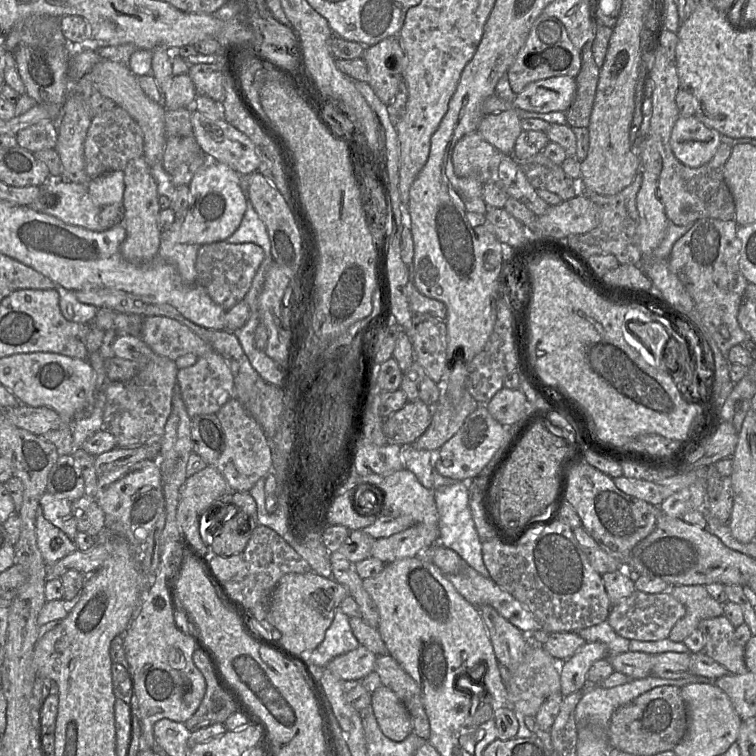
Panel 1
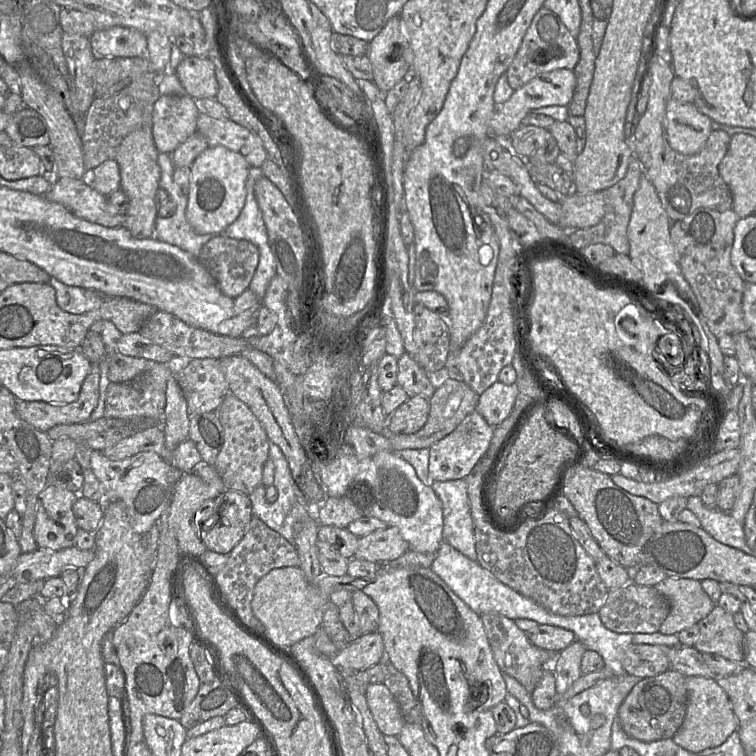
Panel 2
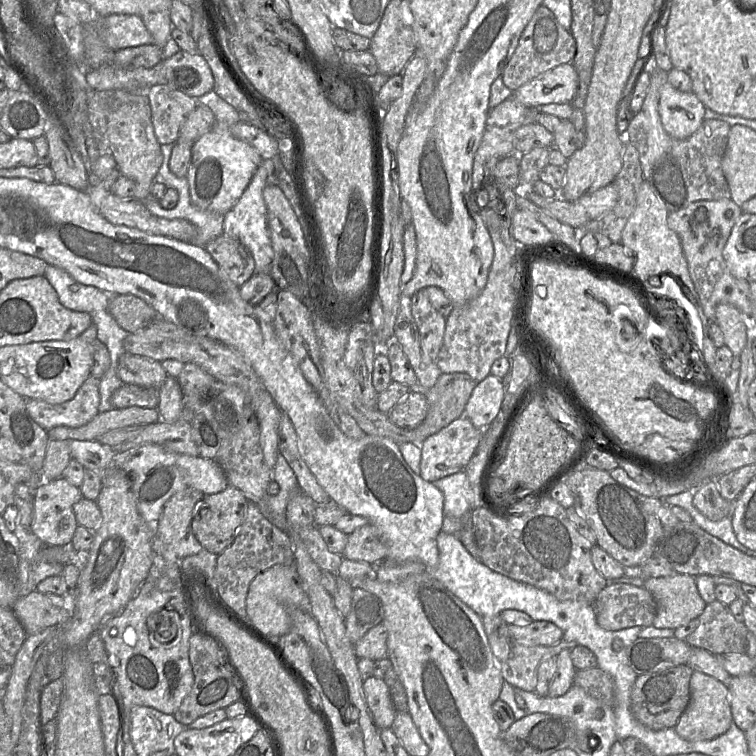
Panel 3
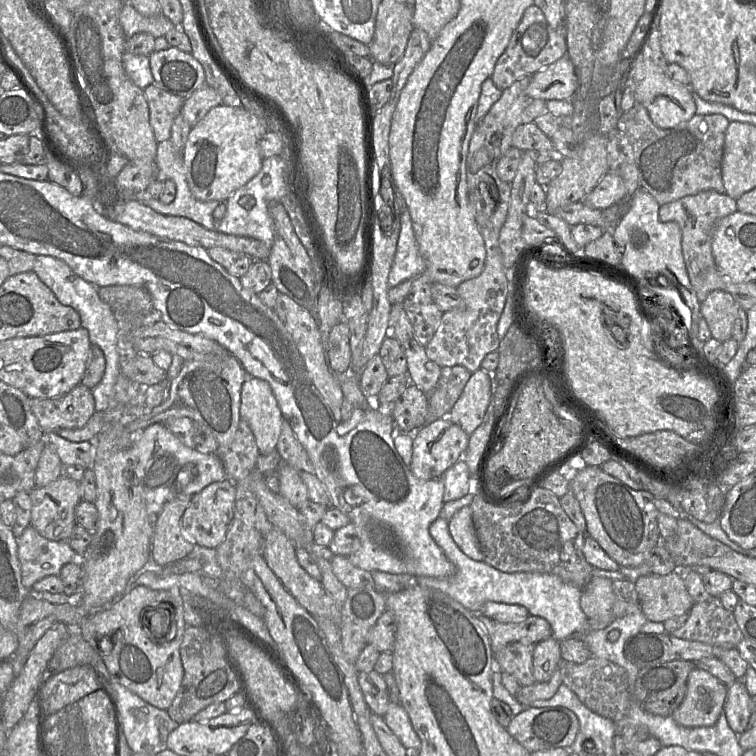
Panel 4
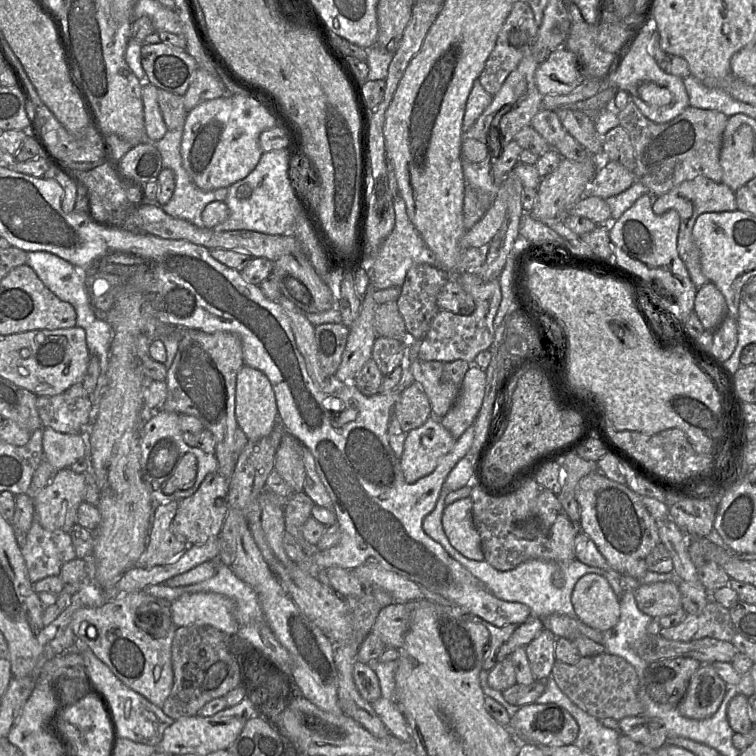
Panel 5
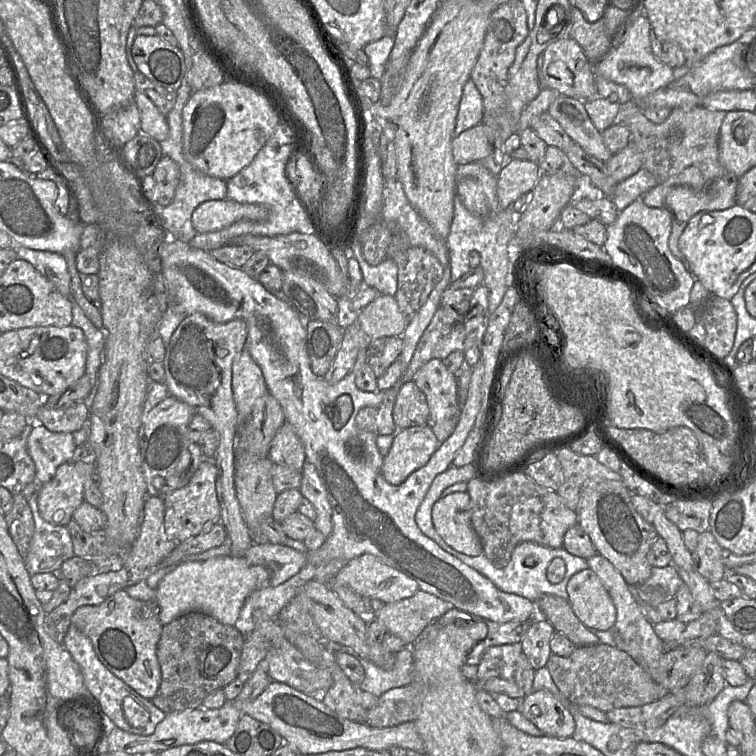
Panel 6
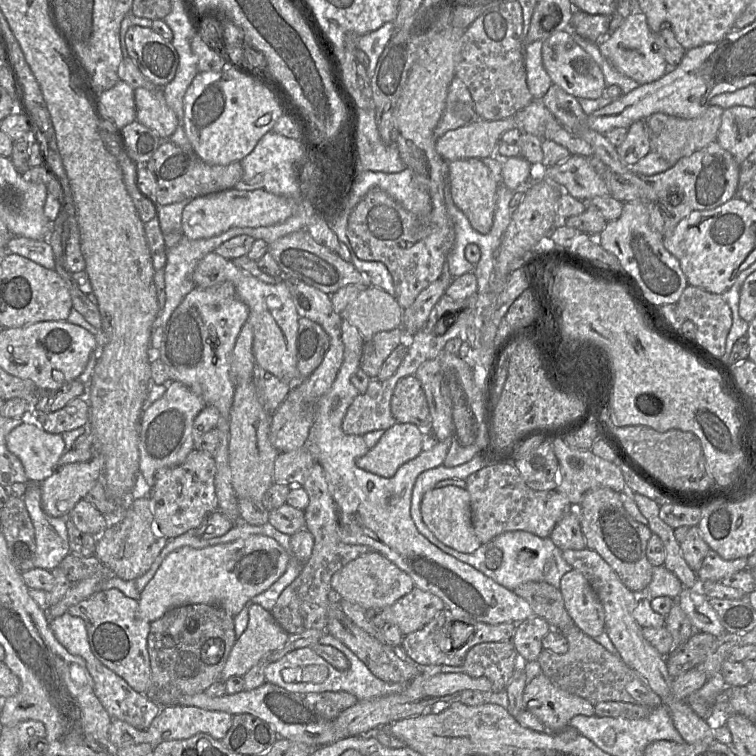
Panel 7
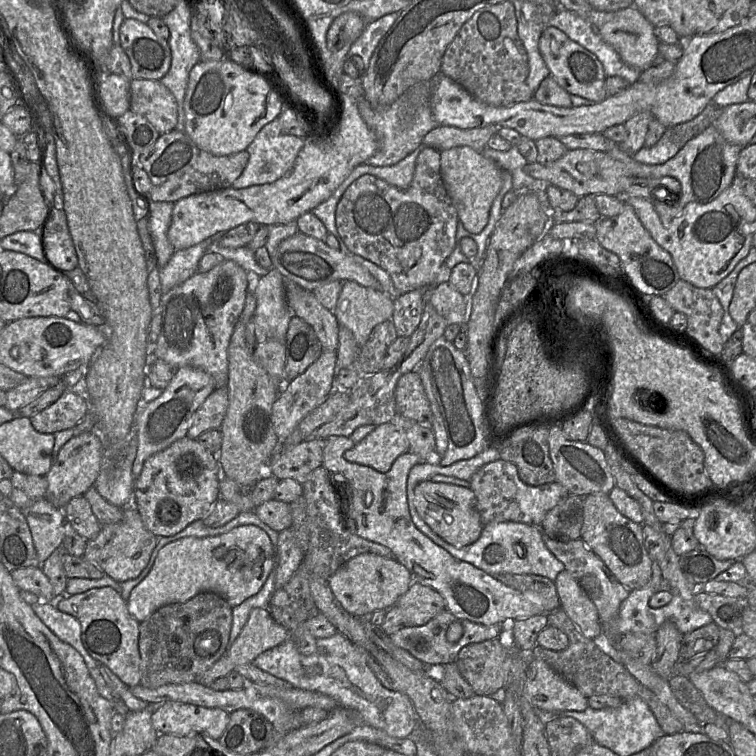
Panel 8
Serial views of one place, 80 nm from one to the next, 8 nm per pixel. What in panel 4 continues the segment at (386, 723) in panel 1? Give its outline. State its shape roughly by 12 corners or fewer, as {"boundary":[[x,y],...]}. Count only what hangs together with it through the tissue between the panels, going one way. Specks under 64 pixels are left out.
{"boundary":[[358,672],[371,712],[383,717],[390,702],[383,676]]}

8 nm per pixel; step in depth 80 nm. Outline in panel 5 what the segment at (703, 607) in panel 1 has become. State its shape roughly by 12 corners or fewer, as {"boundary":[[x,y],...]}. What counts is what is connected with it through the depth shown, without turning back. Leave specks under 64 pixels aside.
{"boundary":[[678,580],[642,584],[634,595],[654,619],[682,609]]}

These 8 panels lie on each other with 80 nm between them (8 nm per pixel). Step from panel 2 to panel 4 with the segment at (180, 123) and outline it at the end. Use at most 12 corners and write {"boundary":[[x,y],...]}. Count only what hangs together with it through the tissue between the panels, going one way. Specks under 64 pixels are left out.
{"boundary":[[154,83],[143,92],[156,141],[170,139],[184,99]]}

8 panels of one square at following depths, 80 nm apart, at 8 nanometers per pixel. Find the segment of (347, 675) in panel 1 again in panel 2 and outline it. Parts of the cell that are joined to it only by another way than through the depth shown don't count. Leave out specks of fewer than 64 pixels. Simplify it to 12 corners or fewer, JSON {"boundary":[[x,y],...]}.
{"boundary":[[376,631],[352,638],[332,658],[345,672],[368,670],[384,656]]}

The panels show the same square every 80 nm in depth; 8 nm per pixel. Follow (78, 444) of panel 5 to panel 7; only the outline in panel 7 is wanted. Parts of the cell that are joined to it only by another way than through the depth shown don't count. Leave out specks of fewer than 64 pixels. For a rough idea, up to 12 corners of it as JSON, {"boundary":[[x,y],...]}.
{"boundary":[[32,419],[7,435],[29,482],[42,483],[66,452],[62,435]]}

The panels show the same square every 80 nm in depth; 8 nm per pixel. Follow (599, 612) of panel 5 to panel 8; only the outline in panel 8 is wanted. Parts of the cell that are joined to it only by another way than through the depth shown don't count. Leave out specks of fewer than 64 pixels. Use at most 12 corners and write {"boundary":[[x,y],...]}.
{"boundary":[[566,570],[554,581],[561,608],[589,639],[603,627],[598,610]]}

